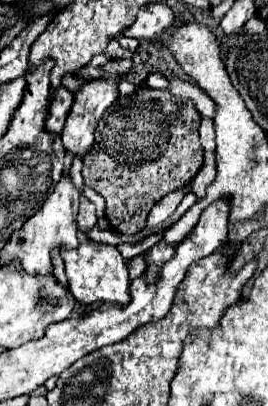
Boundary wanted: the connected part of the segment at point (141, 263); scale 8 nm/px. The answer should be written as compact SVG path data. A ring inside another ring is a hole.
M142 253L132 258L131 263L128 265L130 282L140 277L145 270L146 262L144 254Z

